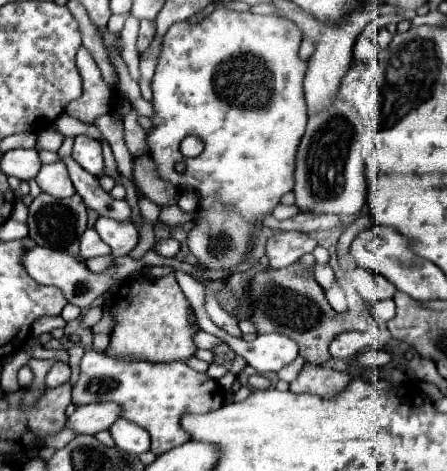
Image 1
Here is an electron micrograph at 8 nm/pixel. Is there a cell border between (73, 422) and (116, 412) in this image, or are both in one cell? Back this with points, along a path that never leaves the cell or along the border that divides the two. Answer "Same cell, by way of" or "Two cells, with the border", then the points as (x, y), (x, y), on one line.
Same cell, by way of (94, 424)

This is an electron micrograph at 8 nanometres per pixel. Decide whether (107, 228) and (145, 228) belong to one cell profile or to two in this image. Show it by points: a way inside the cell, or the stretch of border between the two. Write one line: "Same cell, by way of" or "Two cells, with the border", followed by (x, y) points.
Two cells, with the border (129, 256), (129, 254), (136, 248), (136, 245), (139, 243), (139, 228)

